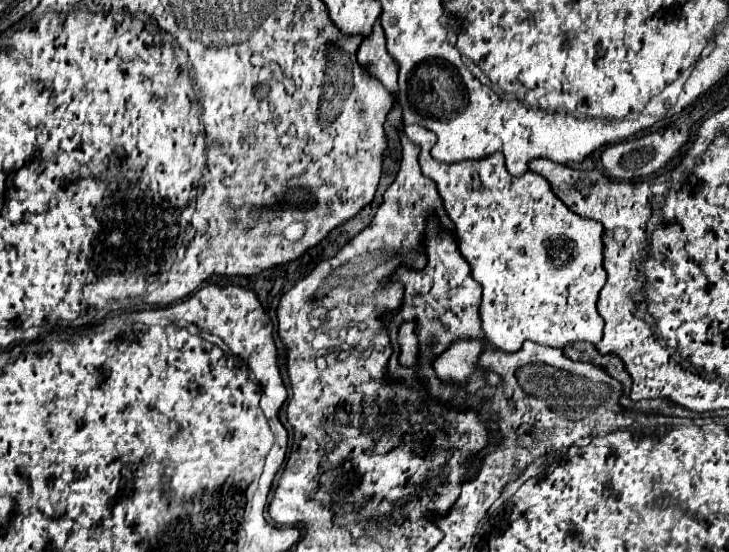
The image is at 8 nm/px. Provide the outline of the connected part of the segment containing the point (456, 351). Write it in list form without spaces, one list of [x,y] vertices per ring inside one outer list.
[[[460,340],[434,362],[434,370],[442,380],[466,380],[468,392],[474,392],[486,384],[500,384],[500,378],[494,376],[494,372],[484,374],[484,370],[478,368],[476,358],[480,352],[482,340]]]

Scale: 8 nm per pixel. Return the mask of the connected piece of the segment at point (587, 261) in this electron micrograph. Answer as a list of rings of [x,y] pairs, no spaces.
[[[404,126],[404,132],[408,138],[412,138],[412,142],[416,142],[420,146],[420,166],[424,176],[428,176],[430,180],[434,180],[440,198],[444,202],[444,210],[448,212],[448,218],[454,222],[456,226],[456,236],[458,236],[458,248],[462,252],[462,256],[466,256],[470,268],[472,268],[472,276],[476,282],[482,284],[484,292],[482,292],[482,306],[480,306],[480,318],[482,318],[482,328],[486,334],[486,342],[490,342],[496,348],[502,348],[506,352],[516,352],[522,348],[524,340],[532,340],[538,344],[548,344],[554,348],[562,348],[564,344],[572,344],[576,340],[586,340],[597,344],[603,335],[604,321],[597,311],[598,292],[604,286],[606,280],[606,272],[602,266],[602,226],[600,222],[594,220],[584,220],[582,216],[576,216],[574,212],[568,212],[568,208],[564,208],[564,204],[560,204],[560,200],[556,200],[556,196],[552,196],[552,190],[548,188],[546,180],[540,180],[540,176],[536,176],[534,172],[526,172],[522,176],[510,176],[508,170],[504,168],[504,156],[500,156],[500,152],[494,152],[482,160],[464,160],[464,162],[454,162],[454,164],[444,164],[432,158],[430,150],[436,142],[434,132],[426,130],[424,126]]]

